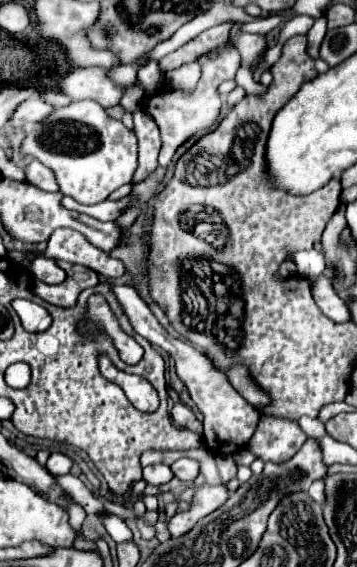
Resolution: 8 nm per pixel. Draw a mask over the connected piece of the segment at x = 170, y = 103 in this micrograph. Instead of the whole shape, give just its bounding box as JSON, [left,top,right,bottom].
[144,50,240,168]

